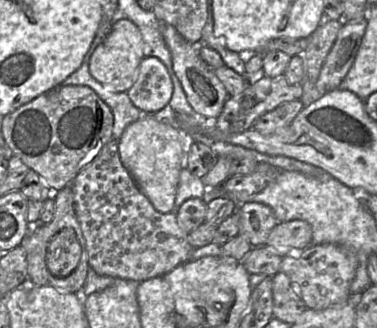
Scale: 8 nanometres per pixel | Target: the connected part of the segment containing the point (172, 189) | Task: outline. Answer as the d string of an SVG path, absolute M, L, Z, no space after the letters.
M143 115L126 127L118 140L122 164L158 212L173 211L179 176L184 167L186 142L176 121L167 121L159 115Z

